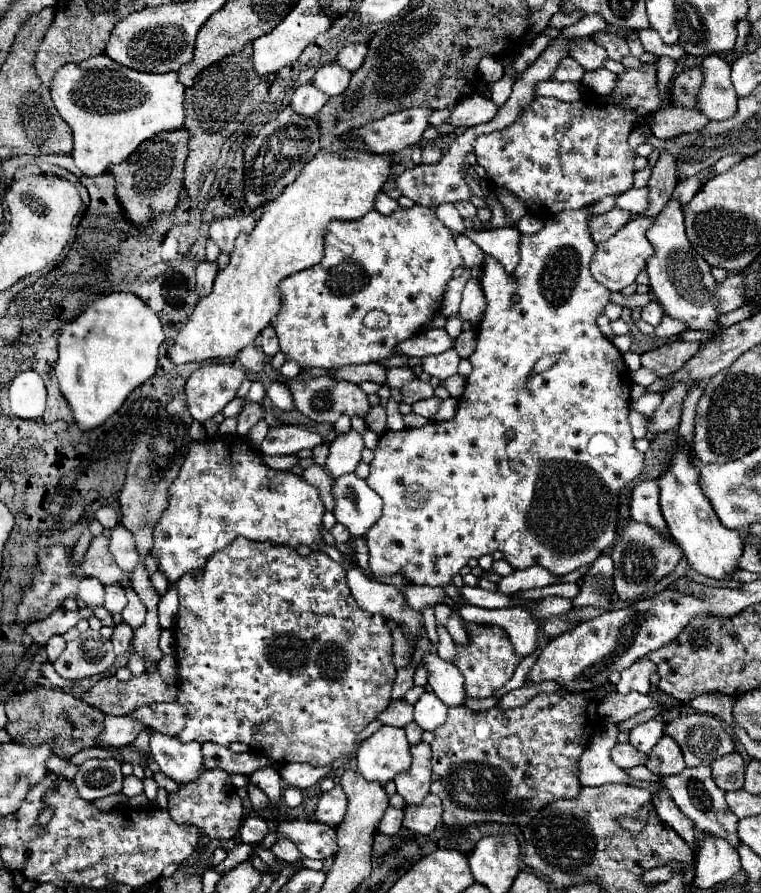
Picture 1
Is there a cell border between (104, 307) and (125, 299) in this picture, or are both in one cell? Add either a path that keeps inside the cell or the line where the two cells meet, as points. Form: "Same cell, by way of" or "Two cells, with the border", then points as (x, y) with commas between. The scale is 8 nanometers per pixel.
Same cell, by way of (114, 302)

